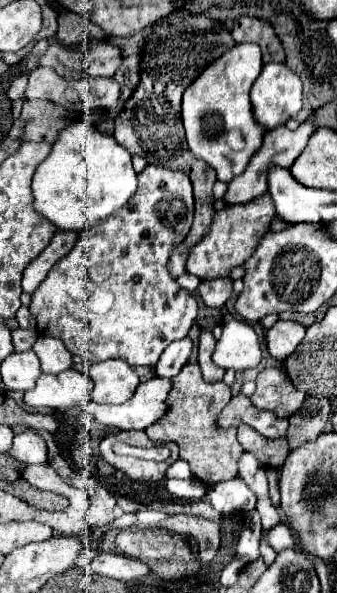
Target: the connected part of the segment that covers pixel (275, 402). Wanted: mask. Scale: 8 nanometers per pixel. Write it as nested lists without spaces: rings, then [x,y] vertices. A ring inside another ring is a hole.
[[[267,367],[257,375],[257,389],[251,395],[251,401],[261,411],[289,417],[303,405],[305,393],[295,389],[283,367]]]

